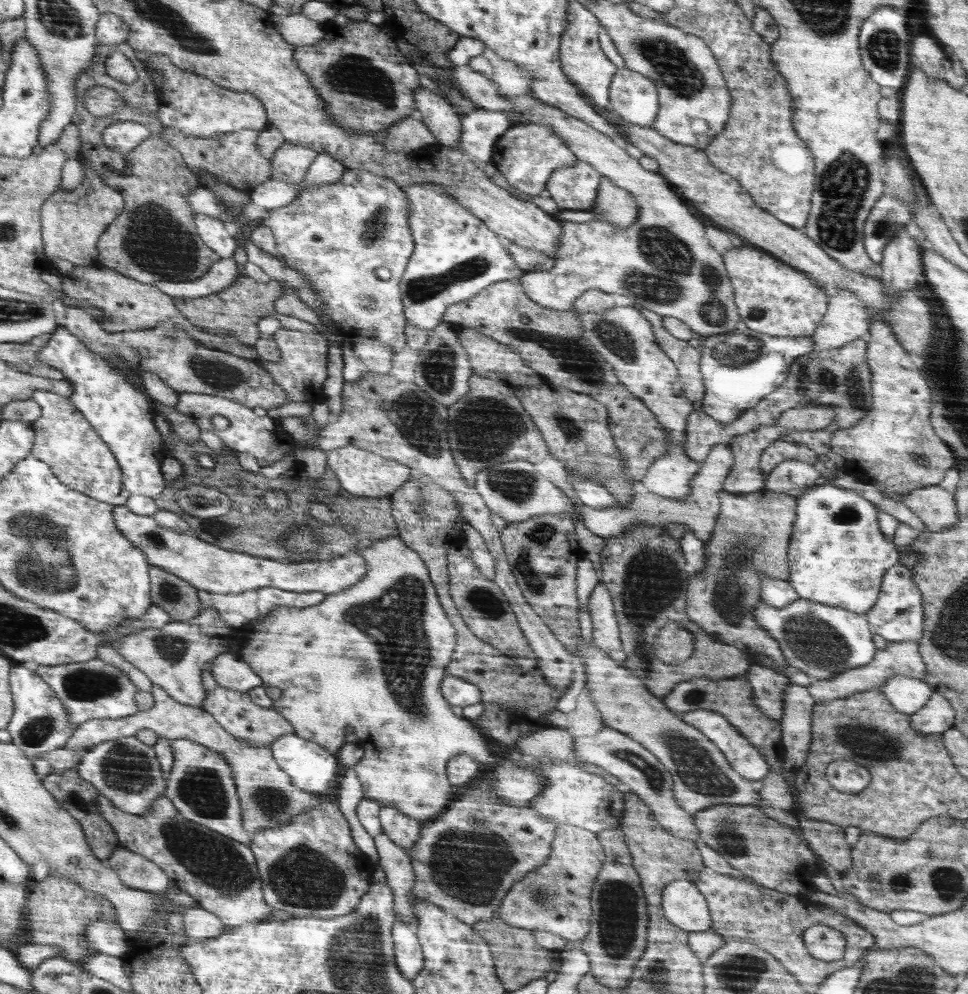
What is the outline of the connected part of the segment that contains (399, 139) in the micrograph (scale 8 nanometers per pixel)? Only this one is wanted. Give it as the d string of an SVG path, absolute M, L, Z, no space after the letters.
M409 114L386 129L387 136L382 142L384 150L410 152L437 143L435 135L428 130L427 125L416 120L416 114Z

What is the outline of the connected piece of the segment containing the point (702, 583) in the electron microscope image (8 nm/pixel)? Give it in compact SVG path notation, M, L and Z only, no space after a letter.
M761 488L756 492L748 494L736 494L729 493L724 490L718 493L719 501L721 502L721 511L717 516L716 526L713 528L712 536L704 544L705 551L705 567L698 573L690 575L689 585L687 586L687 613L688 616L696 623L708 636L714 637L716 640L722 641L730 646L739 648L742 652L745 652L754 663L757 662L758 655L766 655L773 661L776 661L779 665L788 668L786 665L785 656L782 649L778 646L778 643L774 640L770 633L767 633L764 628L755 621L753 610L761 603L761 574L765 574L770 578L778 578L785 581L789 580L790 569L787 561L787 552L789 550L789 543L791 534L793 533L793 524L796 516L796 493L776 493L766 488Z

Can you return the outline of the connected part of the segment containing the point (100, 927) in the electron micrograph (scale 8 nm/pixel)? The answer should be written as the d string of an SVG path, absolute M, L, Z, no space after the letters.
M106 919L94 921L87 926L87 942L91 950L120 957L128 948L128 937L124 934L120 923L109 923Z

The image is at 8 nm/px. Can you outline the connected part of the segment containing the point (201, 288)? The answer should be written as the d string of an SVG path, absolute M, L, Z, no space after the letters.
M235 257L221 259L213 265L207 274L197 280L175 282L164 280L154 283L167 296L175 298L206 298L210 294L219 294L236 283L240 278L240 264L236 263Z

